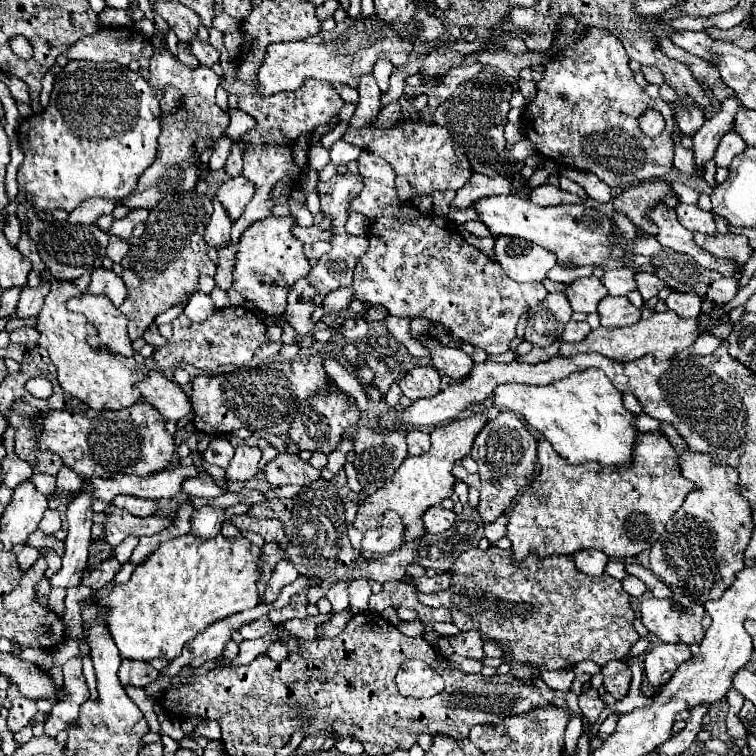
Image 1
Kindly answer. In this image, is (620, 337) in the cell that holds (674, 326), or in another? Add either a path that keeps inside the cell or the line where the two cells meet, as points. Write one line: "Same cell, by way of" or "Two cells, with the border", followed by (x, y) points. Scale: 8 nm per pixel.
Same cell, by way of (670, 326)

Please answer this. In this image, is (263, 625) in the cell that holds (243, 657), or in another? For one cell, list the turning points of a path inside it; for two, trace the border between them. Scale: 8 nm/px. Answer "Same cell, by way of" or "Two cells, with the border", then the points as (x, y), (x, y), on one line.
Two cells, with the border (245, 640), (255, 640), (261, 638), (267, 635), (269, 632), (271, 632), (276, 625)

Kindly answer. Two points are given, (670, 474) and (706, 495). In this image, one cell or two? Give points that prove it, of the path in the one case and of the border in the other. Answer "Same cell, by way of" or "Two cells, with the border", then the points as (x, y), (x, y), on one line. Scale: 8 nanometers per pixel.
Two cells, with the border (670, 520), (681, 507), (687, 495), (697, 490), (697, 485), (693, 481), (686, 479), (684, 471), (681, 470), (677, 452)

